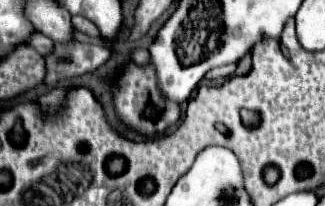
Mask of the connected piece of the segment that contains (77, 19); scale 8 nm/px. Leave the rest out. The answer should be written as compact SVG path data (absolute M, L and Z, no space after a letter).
M72 16L72 26L76 30L88 34L88 36L96 36L98 34L98 28L88 18L84 18L84 16Z

